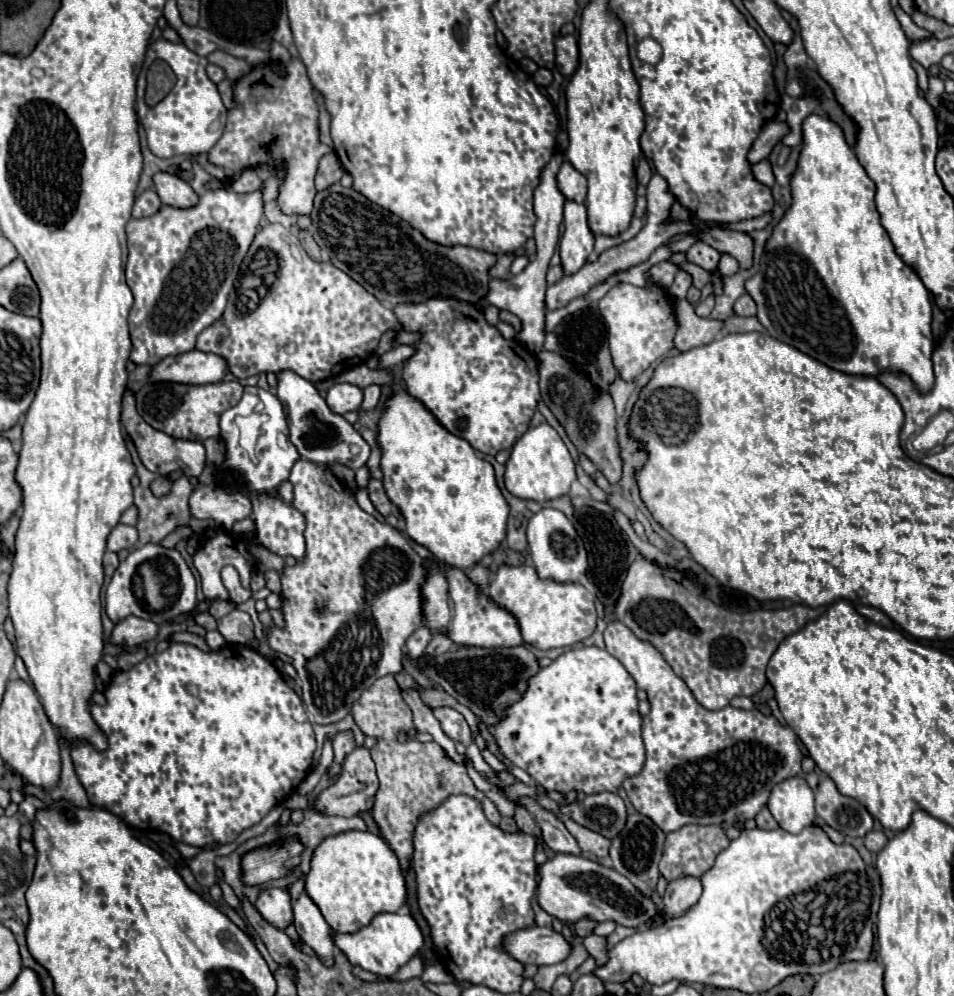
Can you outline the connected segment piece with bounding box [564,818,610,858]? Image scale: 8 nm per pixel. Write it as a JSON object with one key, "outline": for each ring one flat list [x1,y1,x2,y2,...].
{"outline":[[564,818,564,826,576,838,576,842,584,854,590,854,596,858,608,858,608,850,610,850,608,838,604,838,602,834,596,834,584,826,576,826,576,822,572,822,570,818]]}

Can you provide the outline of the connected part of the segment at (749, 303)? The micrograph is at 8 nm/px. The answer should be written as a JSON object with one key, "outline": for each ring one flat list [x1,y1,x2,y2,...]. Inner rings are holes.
{"outline":[[744,294,744,296,740,296,740,298,736,300,734,312,736,312,738,316,754,316,754,314,756,314,756,304,754,304,754,300,752,300,748,294]]}

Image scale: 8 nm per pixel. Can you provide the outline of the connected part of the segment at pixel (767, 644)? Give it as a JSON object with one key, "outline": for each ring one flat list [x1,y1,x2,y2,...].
{"outline":[[642,558,636,560,624,580,620,602,616,604,616,618,624,622,638,638,652,642,672,666,672,670,688,684,696,700,708,710,720,710,730,704,734,696,752,696,764,688,766,666,770,656,776,652,780,642,798,632,812,618,813,610,803,604,795,604,780,610,754,610,746,614,730,612,706,596,702,596,702,588,698,582,672,568,660,568,658,564]]}

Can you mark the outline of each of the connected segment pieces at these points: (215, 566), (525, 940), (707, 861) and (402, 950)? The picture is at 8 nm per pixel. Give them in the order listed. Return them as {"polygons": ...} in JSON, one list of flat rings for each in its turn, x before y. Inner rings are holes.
{"polygons":[[[216,532,194,554,194,566,200,572,202,592,208,600,228,600,228,590,220,578,220,570,228,564,238,570,242,586,248,588,254,558,246,550,246,540,234,540,228,532]],[[524,928,504,940,504,948,524,964,558,964,572,952,572,944,552,928]],[[684,826,672,834,666,836,664,844,664,856,660,860,660,874,670,882,672,878,680,878,680,874,692,874,700,878,708,866,716,860,716,854,728,846,728,838,720,826]],[[376,914,372,922,354,934,334,934,334,942,354,966,376,976,394,976,424,944,424,936,410,914]]]}

